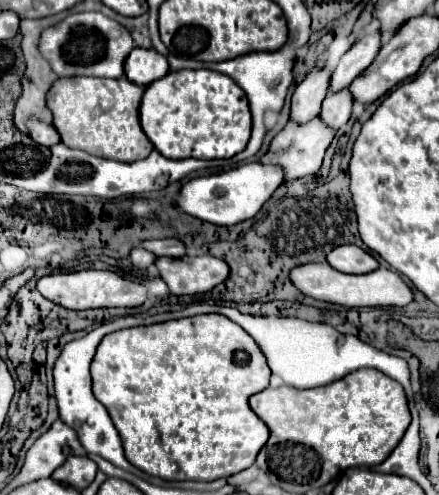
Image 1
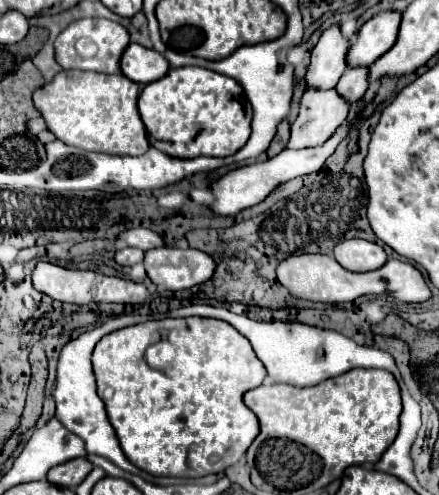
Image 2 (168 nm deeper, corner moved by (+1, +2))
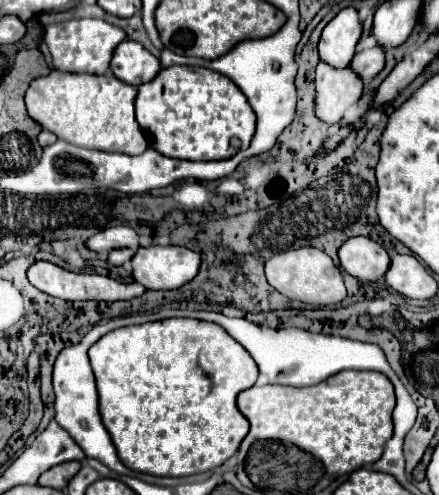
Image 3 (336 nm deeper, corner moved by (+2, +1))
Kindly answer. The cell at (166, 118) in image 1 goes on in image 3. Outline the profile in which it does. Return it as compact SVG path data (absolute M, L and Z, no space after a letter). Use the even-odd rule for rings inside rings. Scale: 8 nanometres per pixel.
M168 66L152 82L138 88L136 120L148 136L150 146L168 158L180 160L226 160L244 150L256 128L256 114L240 88L224 74L200 66Z

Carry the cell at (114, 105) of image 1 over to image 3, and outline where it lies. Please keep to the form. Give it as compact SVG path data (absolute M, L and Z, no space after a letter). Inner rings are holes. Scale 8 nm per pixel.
M52 70L48 76L36 78L28 92L26 92L26 108L28 114L48 132L54 132L60 140L66 140L74 146L82 148L96 148L104 152L122 152L122 154L142 154L148 148L148 142L138 126L135 117L134 100L136 98L136 88L128 86L126 82L120 82L112 72L104 76L96 74L70 74L70 72L60 72Z

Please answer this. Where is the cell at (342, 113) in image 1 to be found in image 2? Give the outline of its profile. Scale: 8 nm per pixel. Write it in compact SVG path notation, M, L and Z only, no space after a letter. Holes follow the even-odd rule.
M347 67L343 77L337 83L337 89L349 97L349 103L355 103L363 97L369 87L369 67Z

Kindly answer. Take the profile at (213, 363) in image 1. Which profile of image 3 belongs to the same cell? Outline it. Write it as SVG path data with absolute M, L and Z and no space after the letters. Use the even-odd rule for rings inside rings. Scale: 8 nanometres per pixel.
M168 318L160 320L160 322L146 322L146 324L140 324L140 326L124 326L124 328L118 328L114 332L108 332L106 336L102 336L90 348L90 364L92 364L94 376L96 376L102 422L112 436L112 442L118 450L120 460L130 470L152 474L152 476L190 476L190 474L208 472L208 470L214 470L214 468L222 466L228 458L232 458L236 454L240 442L248 434L250 424L240 414L240 410L236 406L236 398L242 390L254 386L254 382L258 378L258 366L256 366L256 362L252 362L252 356L248 354L248 350L244 350L244 346L240 346L222 326L192 318Z

